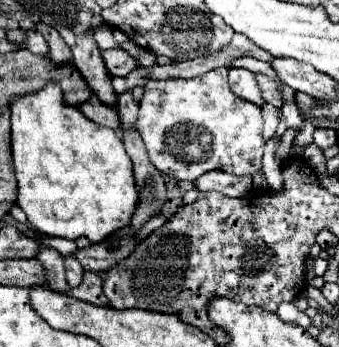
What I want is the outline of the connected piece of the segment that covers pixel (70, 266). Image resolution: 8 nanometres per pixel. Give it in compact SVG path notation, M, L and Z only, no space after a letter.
M67 255L67 257L65 257L65 273L67 273L67 283L69 283L69 287L77 287L77 285L81 283L83 267L81 267L81 263L79 263L73 255Z

